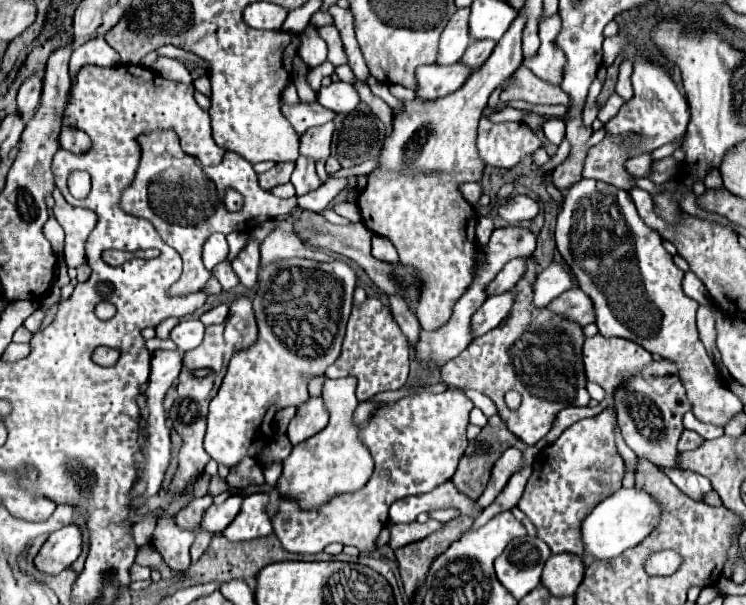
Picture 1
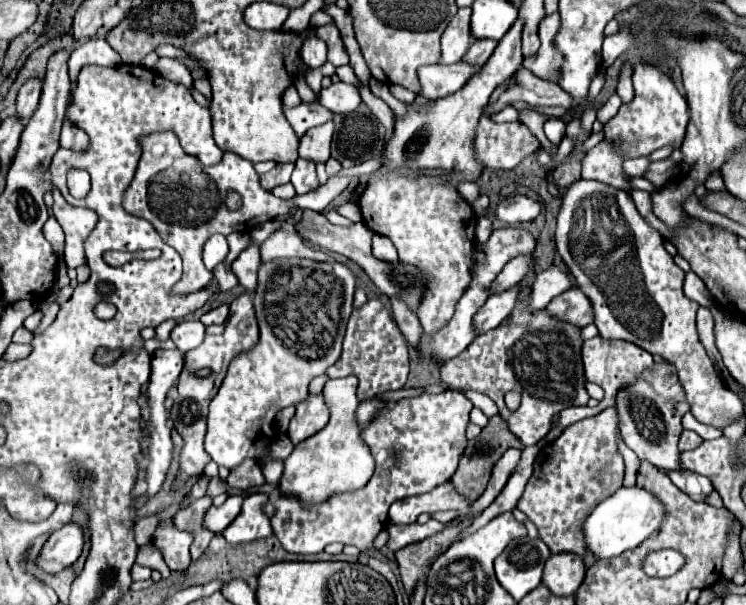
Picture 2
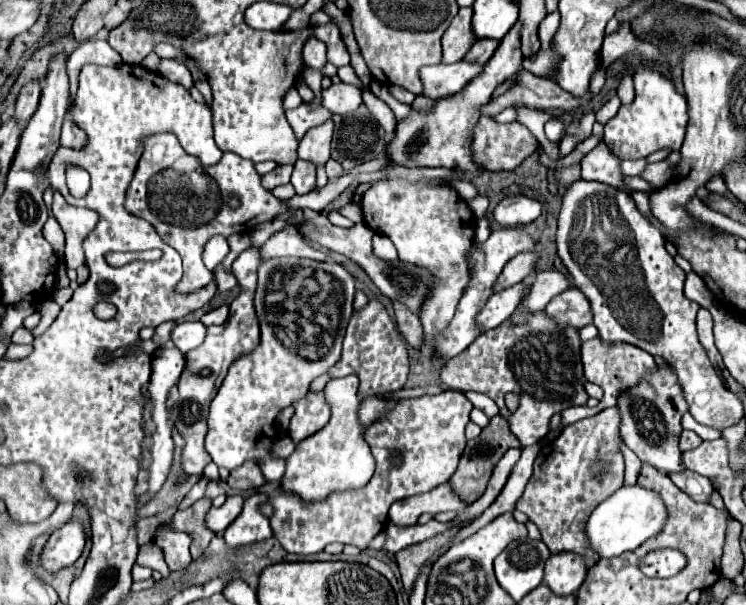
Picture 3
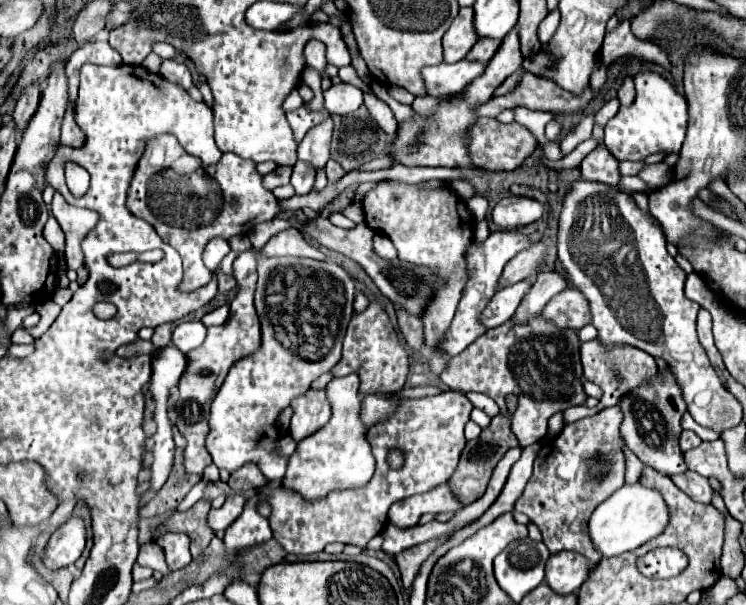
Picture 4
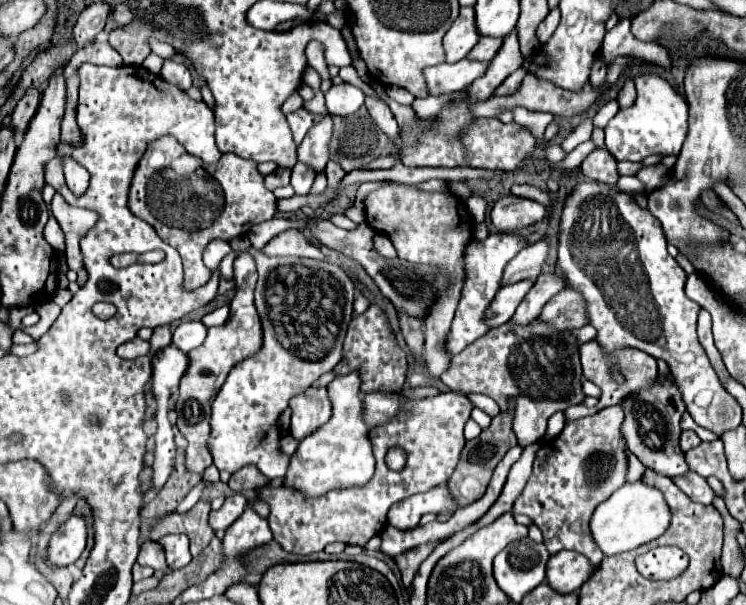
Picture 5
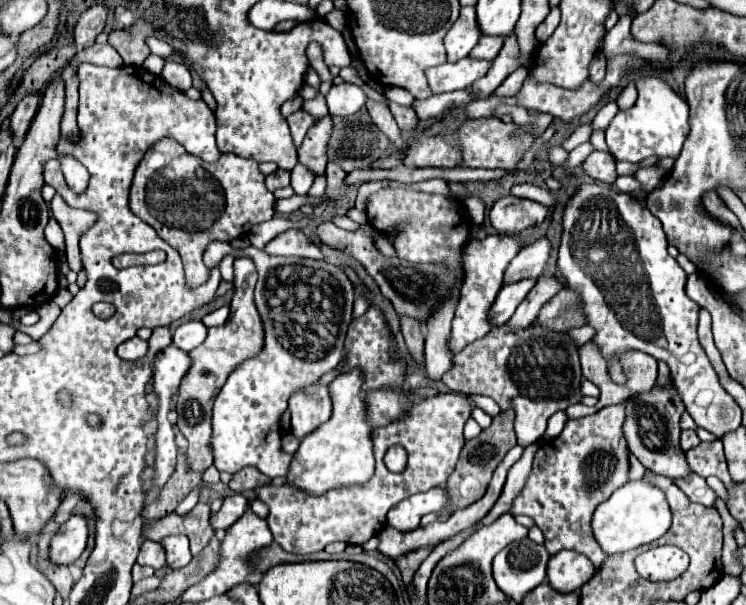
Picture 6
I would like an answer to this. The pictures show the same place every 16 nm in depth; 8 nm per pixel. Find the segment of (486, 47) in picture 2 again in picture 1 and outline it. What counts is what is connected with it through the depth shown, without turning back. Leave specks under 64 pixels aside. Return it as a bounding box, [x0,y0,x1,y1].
[460,40,496,68]

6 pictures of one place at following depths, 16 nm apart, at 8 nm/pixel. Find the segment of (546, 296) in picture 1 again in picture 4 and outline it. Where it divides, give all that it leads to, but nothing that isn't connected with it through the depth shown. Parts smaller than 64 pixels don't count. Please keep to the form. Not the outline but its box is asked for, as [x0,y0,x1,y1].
[518,270,568,322]

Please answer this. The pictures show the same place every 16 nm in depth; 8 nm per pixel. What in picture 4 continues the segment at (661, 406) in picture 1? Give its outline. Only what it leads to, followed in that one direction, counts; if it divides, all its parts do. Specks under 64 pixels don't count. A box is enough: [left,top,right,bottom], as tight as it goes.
[618,368,688,476]

